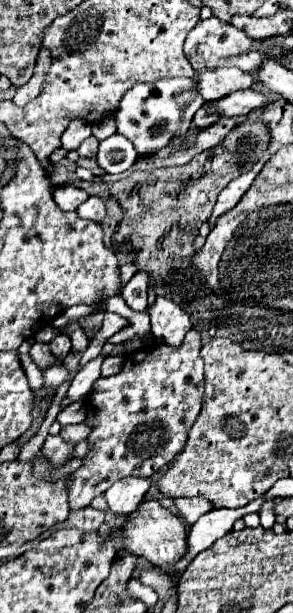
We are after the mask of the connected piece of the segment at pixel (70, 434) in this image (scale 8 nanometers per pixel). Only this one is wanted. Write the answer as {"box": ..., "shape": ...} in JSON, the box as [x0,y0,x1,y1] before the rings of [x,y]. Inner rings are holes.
{"box":[61,424,91,442],"shape":[[[73,424],[73,426],[63,426],[63,430],[61,430],[61,436],[67,440],[67,442],[81,442],[81,440],[85,440],[87,436],[91,434],[91,428],[89,428],[89,424]]]}

